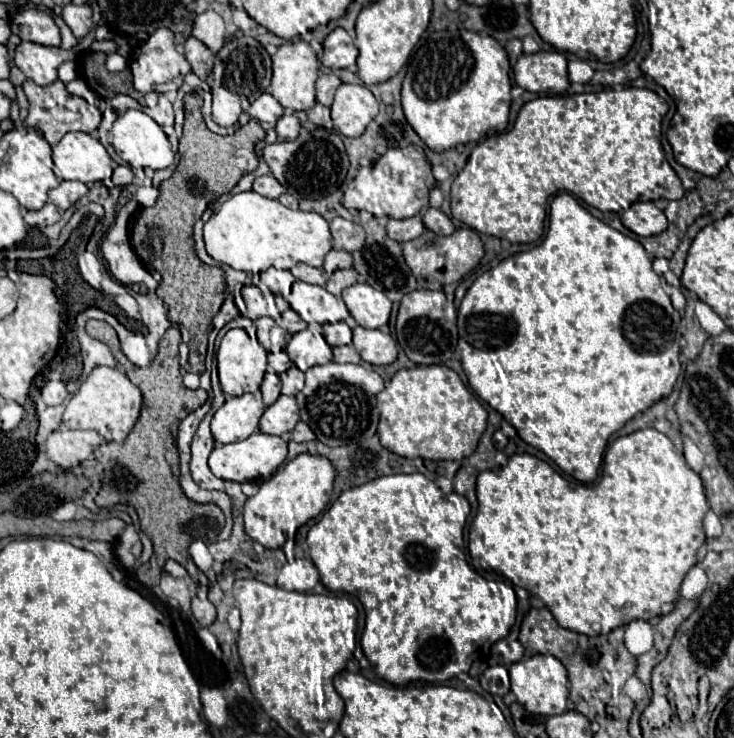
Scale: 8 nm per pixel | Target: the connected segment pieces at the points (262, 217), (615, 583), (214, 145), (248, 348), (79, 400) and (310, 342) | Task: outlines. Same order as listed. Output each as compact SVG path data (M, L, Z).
M255 191L237 193L229 197L221 209L203 227L207 253L233 269L247 273L261 273L269 267L291 269L297 263L321 267L325 255L331 251L329 223L317 213L293 211L275 199L267 199Z
M641 429L641 431L633 431L631 435L615 439L605 451L599 480L591 484L571 483L565 477L561 477L557 471L553 471L545 461L533 455L527 455L527 453L513 455L505 467L479 473L476 481L479 511L469 527L469 553L471 553L472 564L477 569L495 571L511 581L513 585L523 587L530 595L538 597L549 607L549 611L553 613L553 617L561 627L567 627L571 631L579 631L585 635L607 633L607 631L613 631L615 627L627 625L633 619L649 621L651 617L661 615L661 607L665 603L675 603L679 599L681 581L687 575L687 571L697 563L697 551L705 543L701 525L703 525L705 513L709 511L701 477L685 463L683 453L675 449L671 439L657 429Z
M197 93L185 95L185 123L183 123L183 137L179 141L179 155L181 155L179 165L177 165L175 173L159 185L157 203L139 213L139 219L135 221L133 233L131 233L131 243L133 243L135 253L141 257L141 261L147 267L157 269L163 277L157 287L157 297L169 305L169 321L183 325L191 335L191 339L187 343L189 345L189 365L197 373L201 373L205 369L209 325L224 301L225 279L223 279L223 271L219 267L209 267L197 257L195 245L193 245L193 225L197 223L197 219L201 219L203 211L207 209L207 205L211 201L215 201L223 193L229 193L245 173L251 173L257 167L255 143L265 139L265 131L257 121L249 121L247 125L239 127L231 137L221 137L221 135L211 133L201 117L201 103L203 103L203 99Z
M255 326L247 330L229 329L225 333L217 350L218 377L225 395L239 397L245 393L257 393L265 375L265 367L267 367L267 353L259 345Z
M95 367L83 381L79 393L73 395L71 401L67 403L63 413L63 423L69 429L93 429L105 441L123 443L131 433L135 421L139 419L141 403L143 399L139 387L133 385L125 373L111 367Z
M311 327L295 333L287 345L287 355L301 369L307 371L315 365L325 365L333 359L331 347L323 339L323 335Z

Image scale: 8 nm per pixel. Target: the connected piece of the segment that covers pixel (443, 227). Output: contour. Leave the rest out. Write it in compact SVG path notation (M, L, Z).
M433 207L423 211L423 223L429 231L433 231L437 235L451 235L455 231L451 219L447 215L443 215L439 209L433 209Z

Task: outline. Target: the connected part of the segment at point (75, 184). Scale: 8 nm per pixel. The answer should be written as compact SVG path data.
M61 181L59 187L49 191L49 201L55 203L61 211L65 211L71 205L75 205L87 191L89 189L87 189L85 183L79 183L79 181Z

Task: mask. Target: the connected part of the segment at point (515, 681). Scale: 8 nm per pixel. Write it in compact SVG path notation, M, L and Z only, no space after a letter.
M533 655L529 659L521 659L509 667L509 677L511 677L511 691L529 713L557 715L567 711L569 701L567 671L563 663L553 655Z

